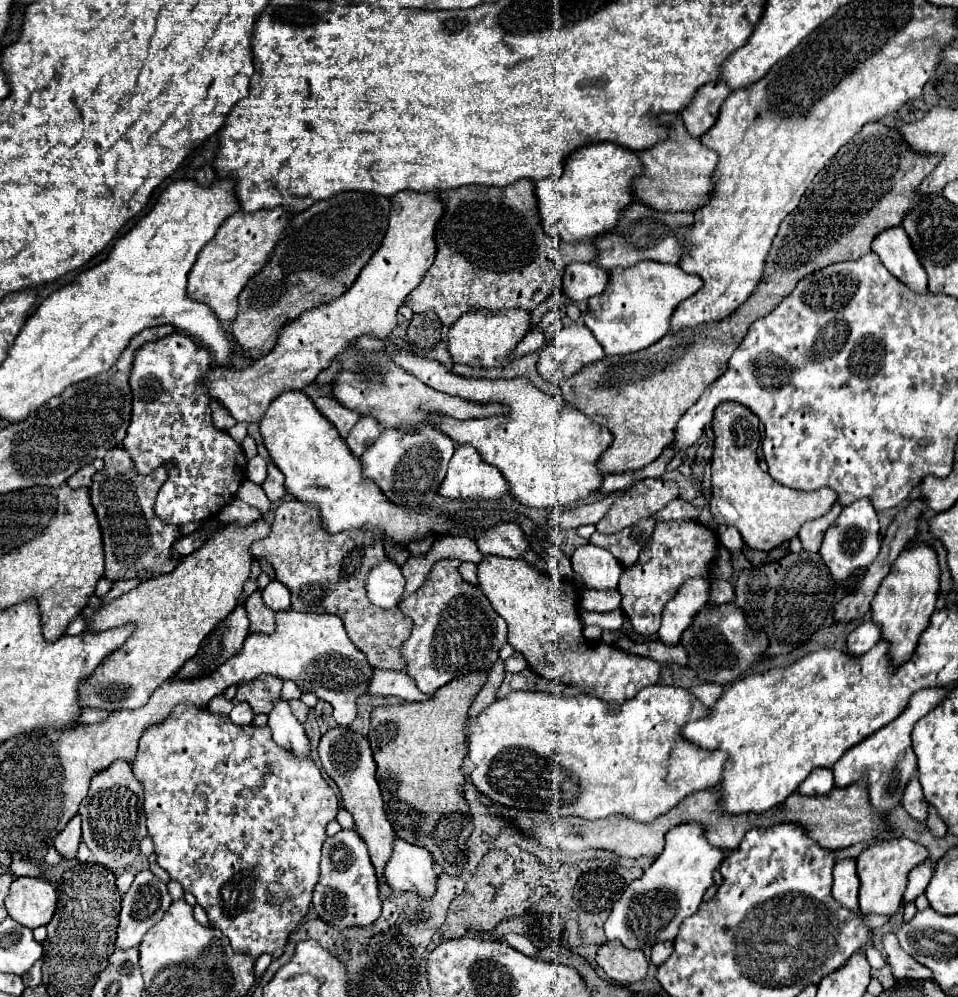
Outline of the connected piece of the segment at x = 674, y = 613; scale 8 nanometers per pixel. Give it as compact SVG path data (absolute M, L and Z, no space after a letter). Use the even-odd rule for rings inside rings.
M703 578L687 580L687 584L677 592L677 596L665 606L663 622L659 628L659 638L667 644L677 644L681 632L693 622L693 616L703 608L709 598L709 582Z

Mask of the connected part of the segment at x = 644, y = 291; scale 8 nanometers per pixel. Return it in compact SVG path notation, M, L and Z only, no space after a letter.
M645 260L645 262L629 266L629 268L613 268L607 290L601 296L589 298L585 326L593 332L595 340L605 348L607 356L633 354L633 352L643 350L643 348L655 344L657 340L661 340L669 332L669 324L671 324L671 316L673 316L675 308L685 298L693 296L701 286L703 286L703 280L697 274L687 274L685 270L681 270L681 266L673 266L673 264Z

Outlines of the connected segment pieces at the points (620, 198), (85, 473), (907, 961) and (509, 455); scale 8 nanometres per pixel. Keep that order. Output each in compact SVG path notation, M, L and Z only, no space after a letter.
M599 142L599 144L589 144L585 148L579 148L573 152L567 162L565 162L565 172L561 178L543 178L535 182L535 194L537 194L537 204L539 204L539 214L545 232L549 235L558 236L565 242L593 242L597 236L607 234L611 228L617 226L621 212L633 204L633 180L635 176L641 176L643 164L639 156L623 146L611 144L611 142Z
M85 466L85 468L81 468L81 470L77 470L69 480L67 480L67 484L71 486L71 488L89 488L89 484L91 484L91 476L95 474L95 468L93 466Z
M887 934L883 938L883 952L887 956L887 962L893 970L893 976L897 980L901 978L915 978L915 980L933 980L933 972L925 968L923 964L917 964L897 942L895 934Z
M391 352L393 360L407 372L417 376L433 390L441 390L451 396L459 396L473 402L503 402L509 406L507 416L491 416L481 420L455 420L449 416L439 418L439 430L457 444L475 446L481 456L497 466L509 480L511 494L525 506L533 508L557 508L573 506L573 502L585 500L597 494L603 484L603 472L597 468L599 456L613 442L607 428L591 422L577 408L569 408L561 400L537 390L529 380L485 380L463 378L449 372L435 360L419 358L409 352Z

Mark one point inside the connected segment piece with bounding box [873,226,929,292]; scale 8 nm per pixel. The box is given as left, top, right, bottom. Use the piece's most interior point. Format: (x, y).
(893, 246)

